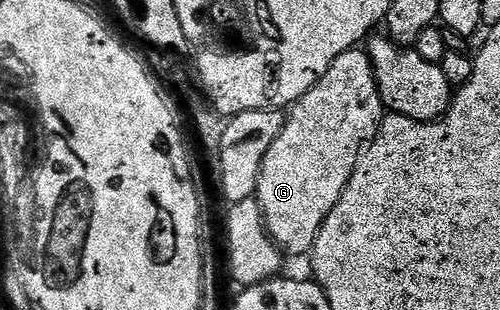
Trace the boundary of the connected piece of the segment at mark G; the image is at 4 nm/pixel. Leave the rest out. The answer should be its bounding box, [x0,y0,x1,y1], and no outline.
[256,47,384,255]

